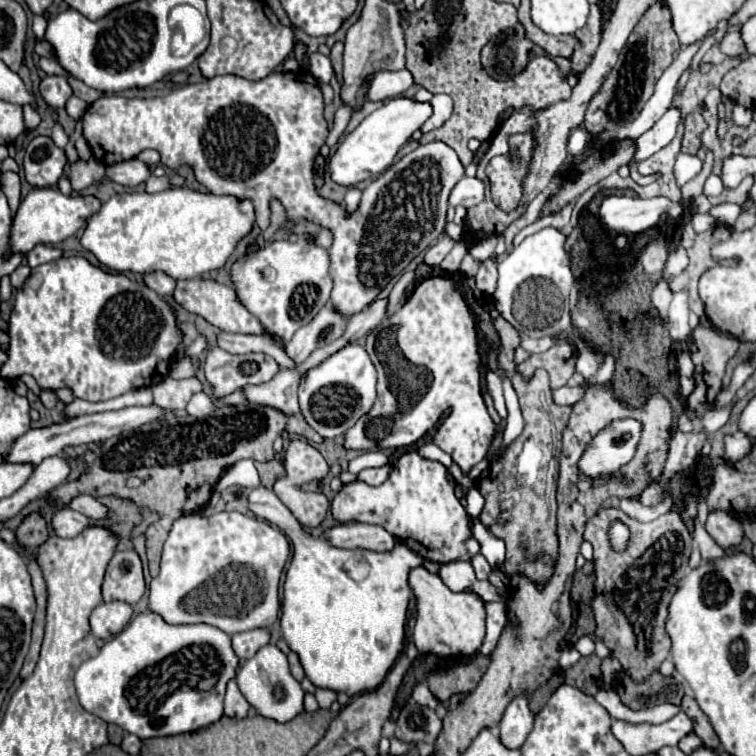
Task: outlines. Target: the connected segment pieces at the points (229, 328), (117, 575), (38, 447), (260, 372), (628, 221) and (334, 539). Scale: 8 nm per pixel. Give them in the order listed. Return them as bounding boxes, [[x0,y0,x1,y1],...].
[[173,278,267,334],[103,550,145,604],[7,402,165,466],[205,346,279,398],[599,196,683,232],[329,522,395,552]]

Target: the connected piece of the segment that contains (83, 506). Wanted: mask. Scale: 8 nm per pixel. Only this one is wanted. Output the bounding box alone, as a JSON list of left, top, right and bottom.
[69,494,107,518]

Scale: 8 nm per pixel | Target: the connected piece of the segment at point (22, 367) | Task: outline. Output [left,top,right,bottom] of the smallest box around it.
[1,256,183,402]

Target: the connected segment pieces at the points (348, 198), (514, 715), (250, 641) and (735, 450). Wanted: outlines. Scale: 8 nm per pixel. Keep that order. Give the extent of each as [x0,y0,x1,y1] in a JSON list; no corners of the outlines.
[[343,188,361,212],[499,694,533,748],[233,628,271,660],[725,430,753,462]]

